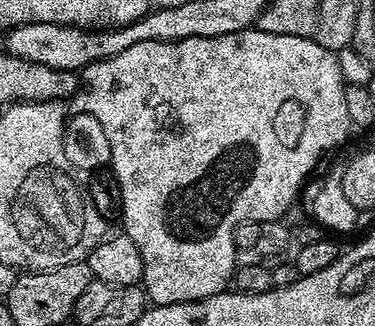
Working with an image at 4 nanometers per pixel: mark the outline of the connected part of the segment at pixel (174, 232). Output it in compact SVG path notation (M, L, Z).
M256 26L244 28L235 34L219 34L211 38L200 36L182 40L135 42L135 46L127 46L123 54L96 60L80 69L79 87L71 98L71 108L73 104L74 113L95 118L107 134L107 140L110 142L109 164L121 191L120 219L125 220L123 232L131 238L131 242L135 242L135 246L139 246L139 258L143 258L141 284L146 297L154 305L202 300L230 287L239 251L233 237L237 227L244 220L280 221L284 217L281 215L292 206L293 199L302 195L306 187L305 179L312 174L313 167L321 160L321 155L339 147L348 138L351 125L347 118L346 87L336 55L319 46L316 39L308 36L267 34Z

